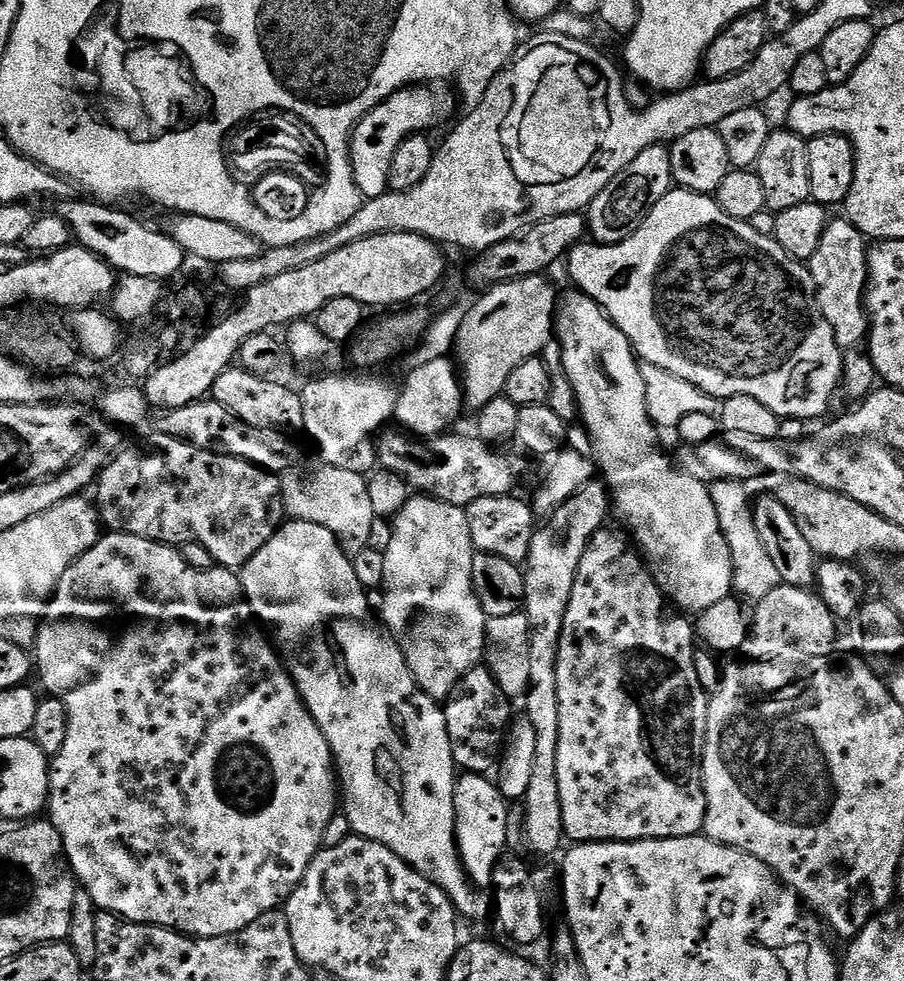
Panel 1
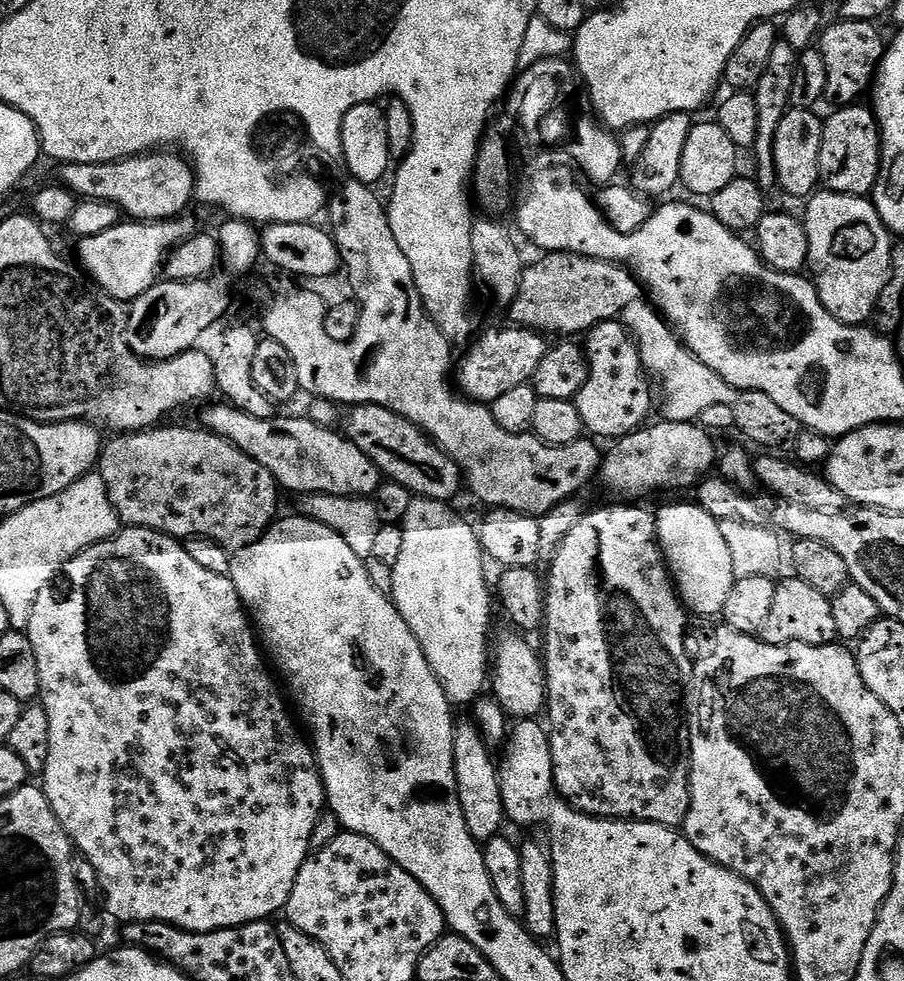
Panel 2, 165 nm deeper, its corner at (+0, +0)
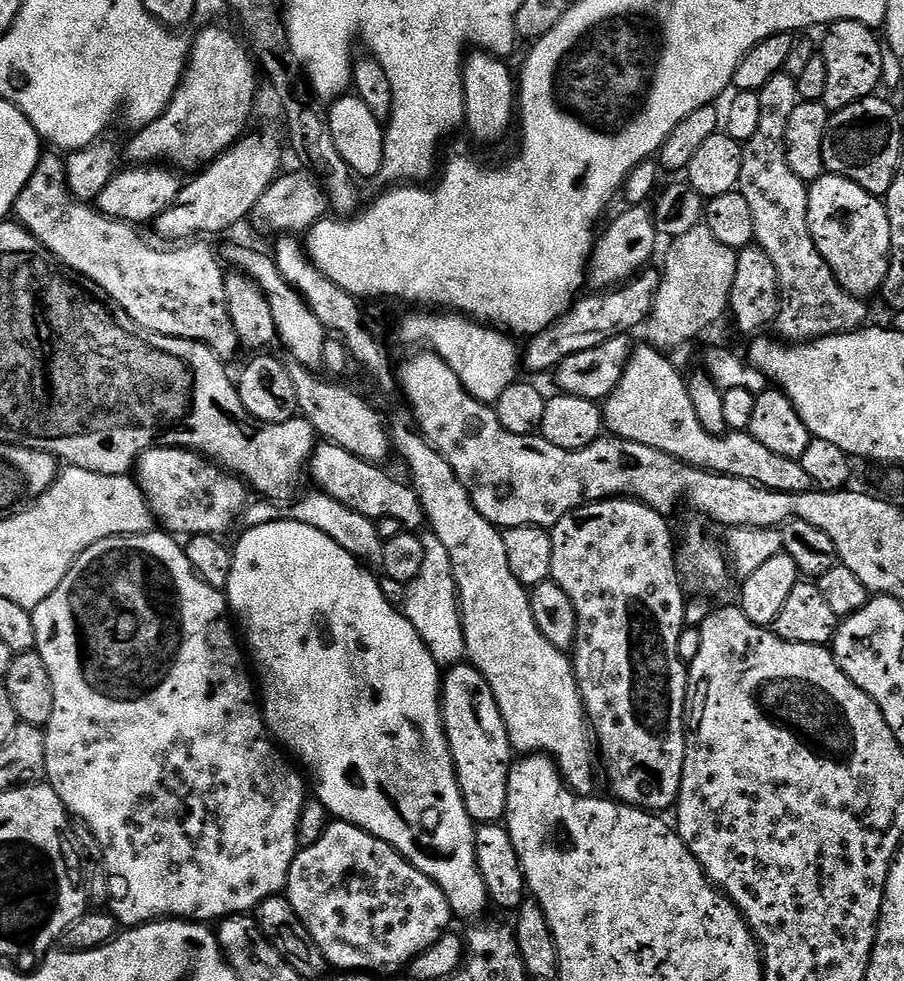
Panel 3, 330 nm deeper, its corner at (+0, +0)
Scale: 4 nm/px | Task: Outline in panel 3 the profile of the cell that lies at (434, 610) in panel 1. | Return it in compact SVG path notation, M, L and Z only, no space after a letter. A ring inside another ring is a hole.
M425 535L423 542L424 557L421 570L416 579L407 585L402 611L414 626L414 630L418 630L426 650L430 650L437 664L441 666L459 664L466 656L466 638L450 554L446 554L446 546L442 546L442 542L438 542L438 538L434 535Z

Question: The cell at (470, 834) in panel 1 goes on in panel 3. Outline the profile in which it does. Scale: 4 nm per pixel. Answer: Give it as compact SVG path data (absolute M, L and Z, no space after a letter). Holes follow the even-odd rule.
M470 662L451 665L443 673L440 685L440 714L444 717L444 733L452 761L456 767L456 781L464 799L468 815L477 825L503 821L506 810L508 769L514 760L514 749L508 740L502 710L490 690L490 682Z

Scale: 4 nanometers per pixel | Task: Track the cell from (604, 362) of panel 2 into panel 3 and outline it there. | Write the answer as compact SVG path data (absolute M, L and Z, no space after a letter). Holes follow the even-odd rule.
M647 342L637 343L618 386L603 401L605 429L613 437L662 450L683 464L716 472L719 476L742 478L757 488L786 494L813 491L810 474L802 470L799 460L774 454L774 450L762 446L762 442L758 442L758 438L748 431L729 430L722 436L709 434L702 422L698 422L698 414L694 414L687 379L683 375L680 377L680 374L681 369L663 351Z

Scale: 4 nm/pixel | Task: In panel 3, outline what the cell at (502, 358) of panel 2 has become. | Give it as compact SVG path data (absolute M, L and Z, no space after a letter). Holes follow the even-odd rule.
M645 267L615 290L604 290L599 294L592 294L596 296L585 295L577 299L563 318L527 341L528 349L525 347L522 352L523 367L532 372L551 373L563 360L570 358L570 354L579 354L581 350L602 346L602 342L613 340L615 336L631 333L631 328L639 329L648 319L655 295L658 294L661 269L652 267Z

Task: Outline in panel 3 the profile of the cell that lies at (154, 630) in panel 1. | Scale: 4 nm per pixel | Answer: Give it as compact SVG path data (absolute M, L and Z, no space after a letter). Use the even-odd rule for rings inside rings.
M163 530L143 532L137 536L111 536L105 540L98 541L72 563L70 570L62 578L58 590L54 590L54 594L47 596L35 611L32 612L32 621L34 622L34 634L36 635L35 651L40 653L42 662L46 662L46 670L50 670L50 682L54 682L54 714L50 714L50 722L44 728L44 737L46 738L46 770L44 775L46 783L49 788L54 790L54 794L58 794L58 798L64 803L64 807L68 809L69 813L75 819L77 816L80 819L79 823L83 827L89 828L94 834L94 838L100 847L100 852L104 855L104 867L107 868L109 877L113 881L121 880L124 883L124 888L128 893L121 900L113 899L110 904L110 911L116 917L117 925L123 926L125 929L139 928L141 924L150 924L153 920L163 920L165 918L190 920L193 922L219 922L230 916L251 913L266 898L281 895L288 887L290 866L294 862L298 851L296 842L298 838L298 818L302 814L302 806L306 799L304 780L284 761L285 753L277 747L273 737L265 729L264 713L261 705L258 703L258 692L254 687L253 677L250 675L250 672L250 677L248 677L248 672L244 669L244 660L246 664L245 653L242 651L242 648L242 653L240 653L240 648L236 645L236 636L232 633L233 621L230 619L230 609L225 593L221 589L207 584L192 569L190 558L186 558L181 541L175 535Z

